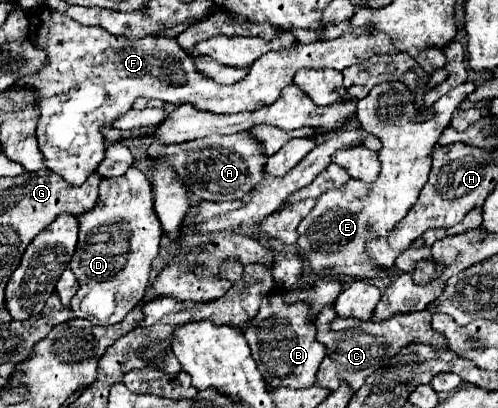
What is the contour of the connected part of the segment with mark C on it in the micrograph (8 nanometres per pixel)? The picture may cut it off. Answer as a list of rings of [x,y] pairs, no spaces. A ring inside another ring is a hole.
[[[330,306],[330,308],[324,308],[322,316],[318,316],[318,320],[316,320],[318,334],[332,336],[332,338],[324,340],[330,350],[326,352],[326,358],[320,364],[320,370],[316,372],[316,384],[320,388],[334,390],[334,388],[338,388],[338,384],[342,384],[342,380],[346,380],[346,384],[350,384],[352,392],[358,392],[364,386],[366,378],[374,370],[378,370],[380,366],[388,364],[390,358],[394,354],[398,354],[398,350],[402,346],[406,346],[406,344],[410,344],[414,340],[432,344],[436,348],[446,348],[444,338],[438,332],[434,332],[432,326],[430,326],[432,314],[428,310],[422,310],[422,312],[404,312],[404,314],[388,318],[388,320],[380,320],[380,322],[368,320],[368,322],[362,322],[360,326],[356,326],[352,330],[340,330],[340,332],[334,332],[330,328],[330,324],[332,324],[334,318],[336,318],[336,312],[334,312],[334,306]],[[338,334],[342,334],[342,340],[340,340]],[[336,336],[338,336],[338,340],[336,340]]]

